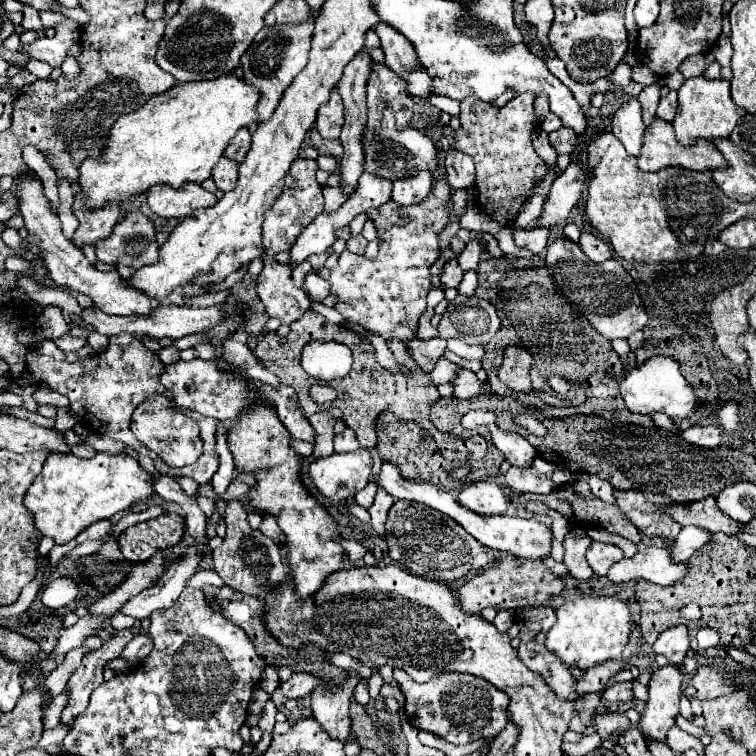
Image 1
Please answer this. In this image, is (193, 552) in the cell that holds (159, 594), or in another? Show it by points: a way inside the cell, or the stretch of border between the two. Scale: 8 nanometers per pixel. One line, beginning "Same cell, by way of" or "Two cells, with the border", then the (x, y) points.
Same cell, by way of (162, 595)

